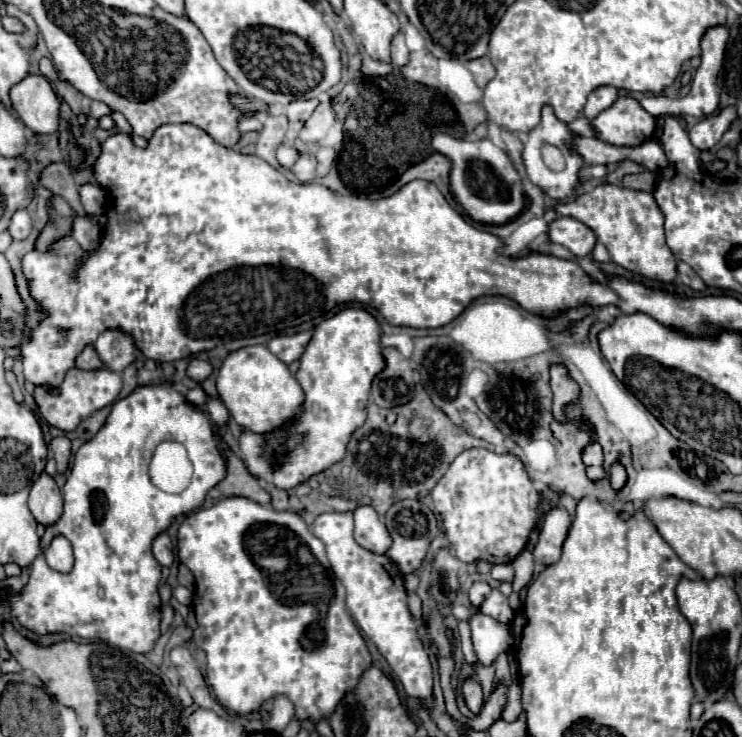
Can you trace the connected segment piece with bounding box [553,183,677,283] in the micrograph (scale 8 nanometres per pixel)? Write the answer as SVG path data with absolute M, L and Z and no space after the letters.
M611 183L599 185L589 193L577 195L573 201L559 203L553 207L559 215L571 215L573 219L585 223L597 235L611 259L631 273L639 273L647 279L659 283L671 283L677 275L677 261L665 243L663 233L663 213L655 205L651 193L623 189Z

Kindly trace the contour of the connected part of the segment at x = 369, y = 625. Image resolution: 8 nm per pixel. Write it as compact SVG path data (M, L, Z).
M323 513L313 523L313 535L321 539L327 547L327 557L333 573L345 585L347 591L347 611L361 631L377 645L379 653L387 659L393 673L405 687L405 693L417 699L423 707L433 705L433 669L429 655L419 639L419 627L427 627L411 615L407 607L407 591L401 587L401 571L387 555L371 553L369 549L357 545L353 539L353 513Z

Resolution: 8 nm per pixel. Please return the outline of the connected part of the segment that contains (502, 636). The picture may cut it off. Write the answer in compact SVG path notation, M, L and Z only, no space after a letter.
M477 611L469 619L469 625L471 625L471 641L475 655L485 667L489 667L499 653L507 651L513 645L513 635L509 625L501 625L499 621L493 621L493 617L483 615L481 611Z

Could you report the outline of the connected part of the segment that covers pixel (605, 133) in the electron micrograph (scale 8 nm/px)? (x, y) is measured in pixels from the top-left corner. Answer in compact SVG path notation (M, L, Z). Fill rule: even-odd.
M629 95L619 97L609 109L601 111L591 121L601 141L611 145L641 145L645 139L651 139L657 129L657 119L649 115L641 103Z

